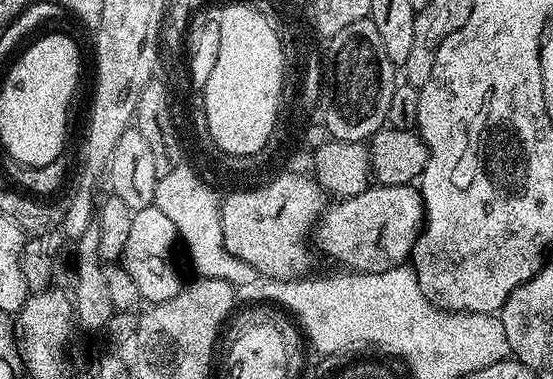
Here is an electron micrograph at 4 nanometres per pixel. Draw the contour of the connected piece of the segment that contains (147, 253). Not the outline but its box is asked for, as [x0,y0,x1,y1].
[120,205,183,303]

